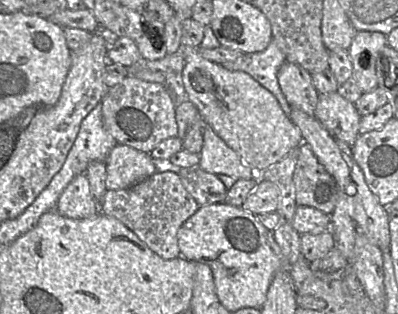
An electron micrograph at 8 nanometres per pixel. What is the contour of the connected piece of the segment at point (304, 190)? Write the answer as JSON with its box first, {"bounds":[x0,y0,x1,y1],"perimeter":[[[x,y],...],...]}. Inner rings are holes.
{"bounds":[293,143,341,215],"perimeter":[[[307,143],[298,147],[293,181],[298,206],[314,207],[328,215],[333,212],[341,191]]]}

